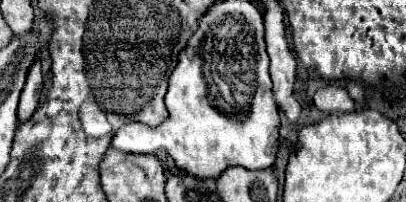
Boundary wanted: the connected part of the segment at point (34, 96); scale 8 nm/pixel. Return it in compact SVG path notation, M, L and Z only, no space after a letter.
M36 60L36 64L28 70L28 80L20 96L20 106L18 106L20 122L26 122L40 104L40 90L42 90L42 70L40 70L40 60Z

